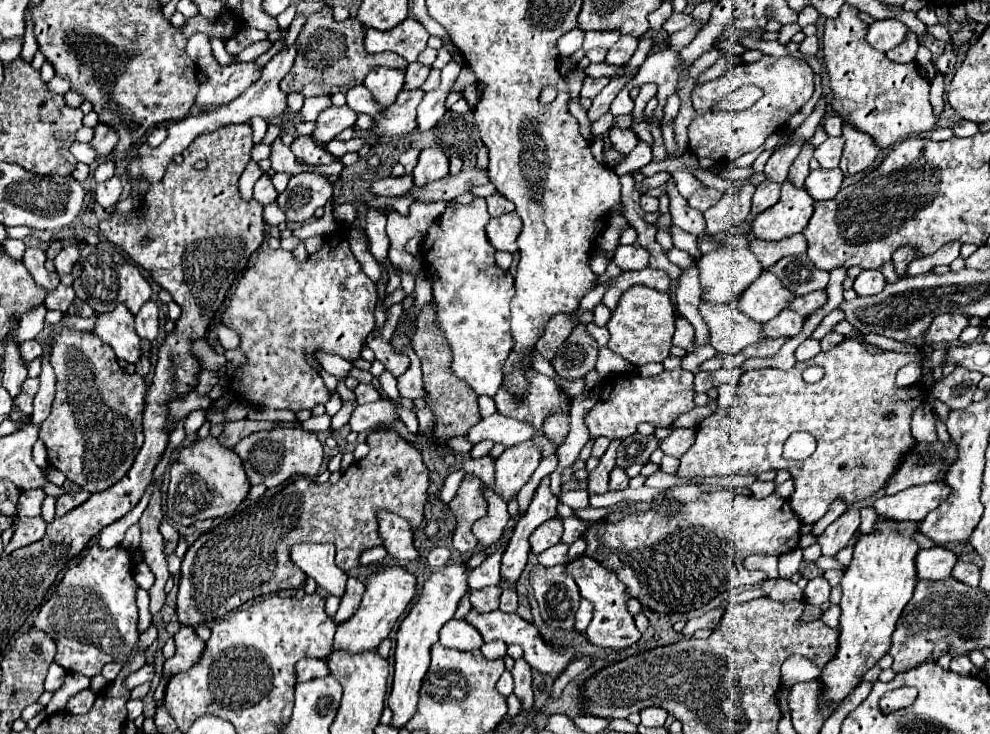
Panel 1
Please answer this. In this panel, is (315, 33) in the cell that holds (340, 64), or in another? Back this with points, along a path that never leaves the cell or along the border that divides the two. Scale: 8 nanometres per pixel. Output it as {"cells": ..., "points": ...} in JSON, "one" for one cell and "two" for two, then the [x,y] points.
{"cells":"one","points":[[333,49]]}

